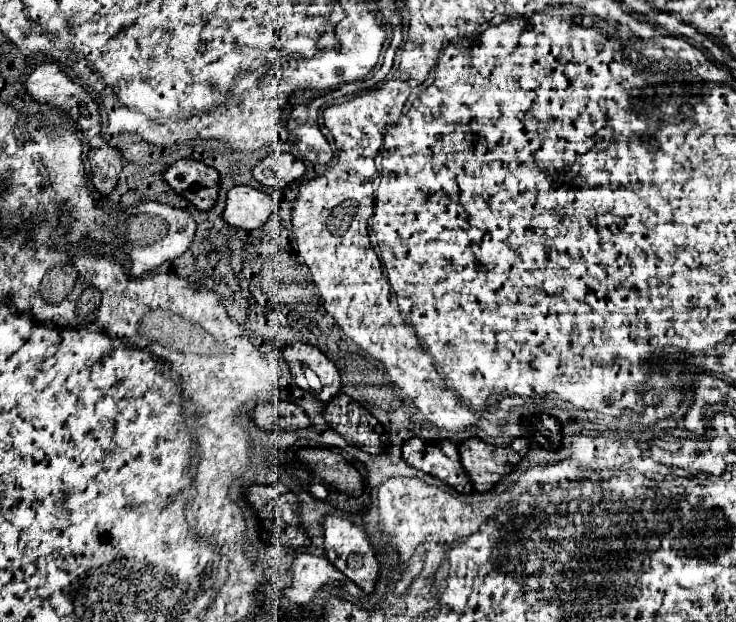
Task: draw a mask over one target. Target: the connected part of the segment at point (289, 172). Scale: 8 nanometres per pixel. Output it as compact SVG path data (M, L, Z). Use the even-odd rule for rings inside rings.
M286 152L270 154L252 168L254 180L270 188L286 188L290 182L298 180L302 174L304 174L304 162Z

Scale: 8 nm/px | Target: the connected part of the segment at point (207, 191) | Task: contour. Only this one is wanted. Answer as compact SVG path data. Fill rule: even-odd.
M182 158L162 172L168 186L194 204L198 210L210 210L218 196L218 172L202 162Z

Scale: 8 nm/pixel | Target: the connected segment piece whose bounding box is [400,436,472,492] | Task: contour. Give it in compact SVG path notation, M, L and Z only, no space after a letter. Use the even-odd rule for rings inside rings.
M418 436L408 438L400 446L402 458L406 460L408 466L414 466L416 470L422 470L426 474L432 474L458 492L472 492L472 484L468 476L462 472L460 460L458 460L458 450L452 442L442 440L422 440Z

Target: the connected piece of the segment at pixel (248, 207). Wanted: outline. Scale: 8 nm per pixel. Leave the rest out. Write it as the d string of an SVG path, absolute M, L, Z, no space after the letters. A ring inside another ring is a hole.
M234 186L228 190L224 220L230 226L242 230L260 228L272 214L276 212L276 204L264 192L250 186Z

